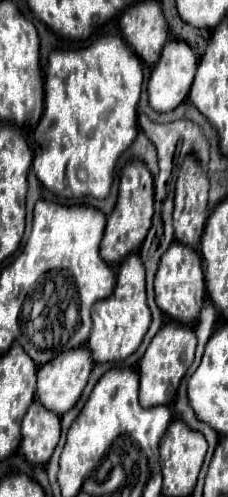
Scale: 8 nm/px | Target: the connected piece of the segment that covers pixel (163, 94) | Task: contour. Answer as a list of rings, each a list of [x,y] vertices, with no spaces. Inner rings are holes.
[[[170,40],[148,80],[150,106],[156,112],[170,112],[186,100],[194,80],[198,58],[182,40]]]

